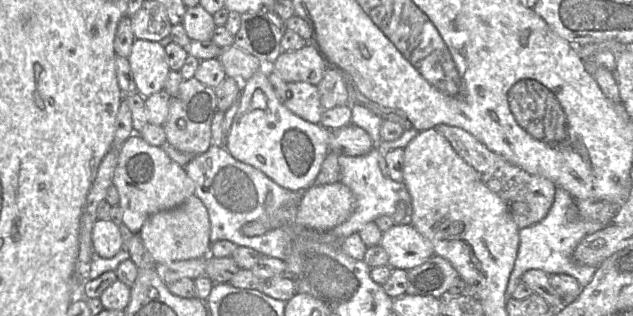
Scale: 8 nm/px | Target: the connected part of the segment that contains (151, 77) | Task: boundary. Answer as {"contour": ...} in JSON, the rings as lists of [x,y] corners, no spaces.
{"contour":[[[136,38],[127,59],[140,95],[147,98],[164,89],[170,68],[159,42]]]}

